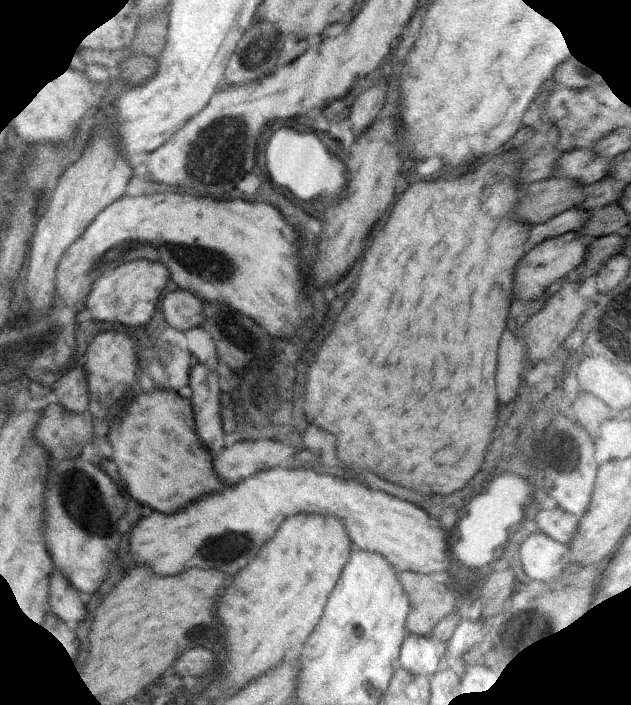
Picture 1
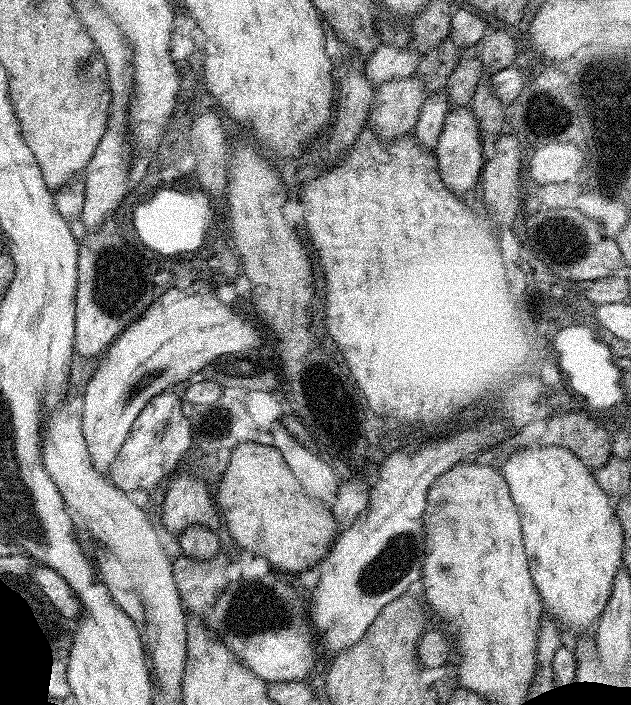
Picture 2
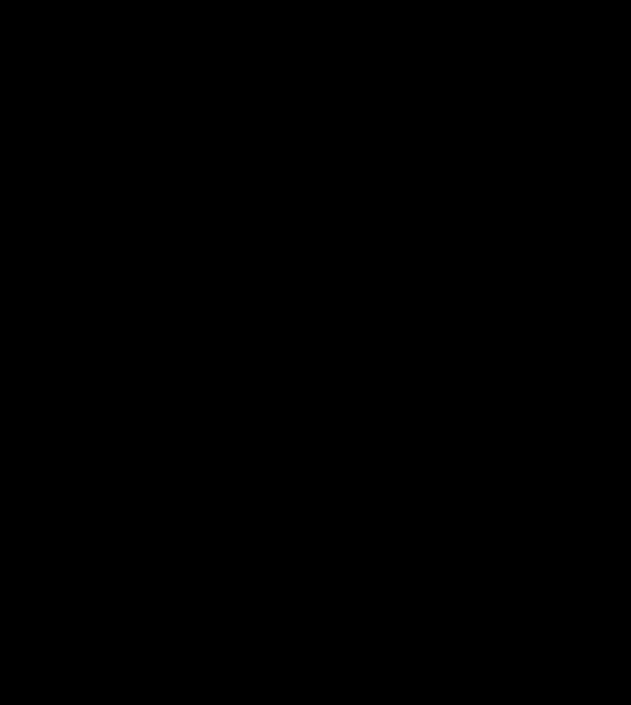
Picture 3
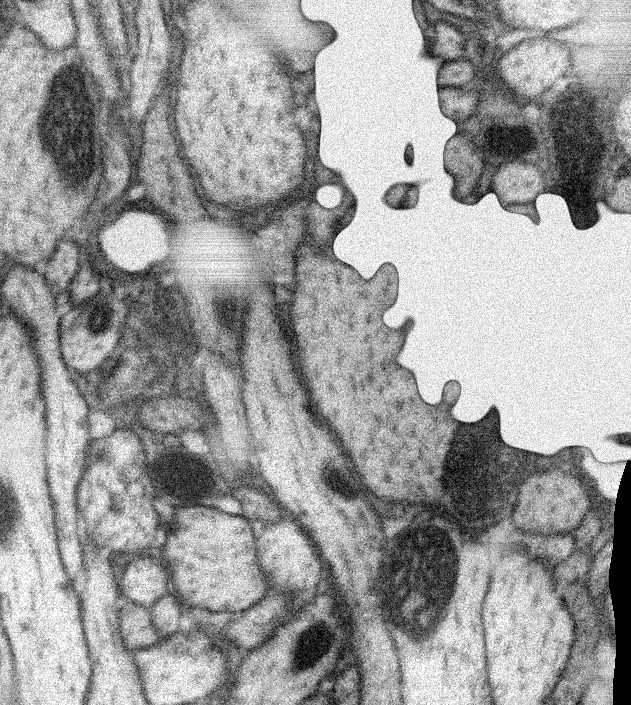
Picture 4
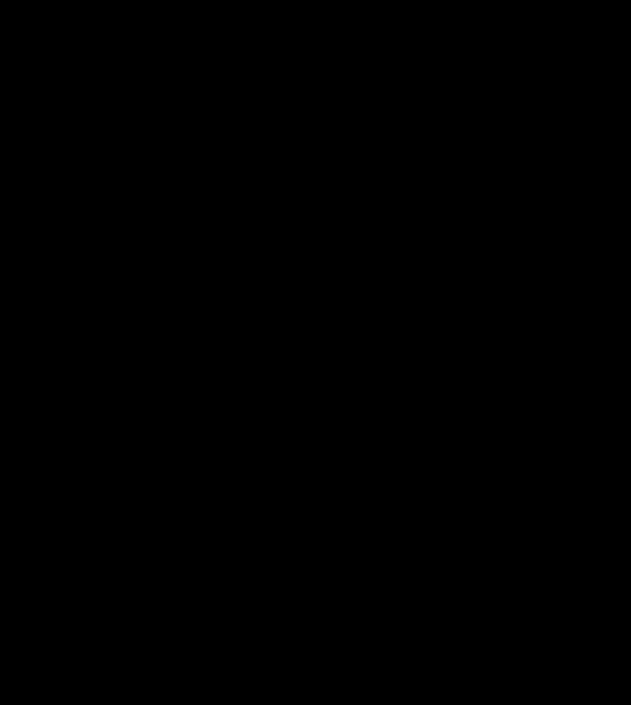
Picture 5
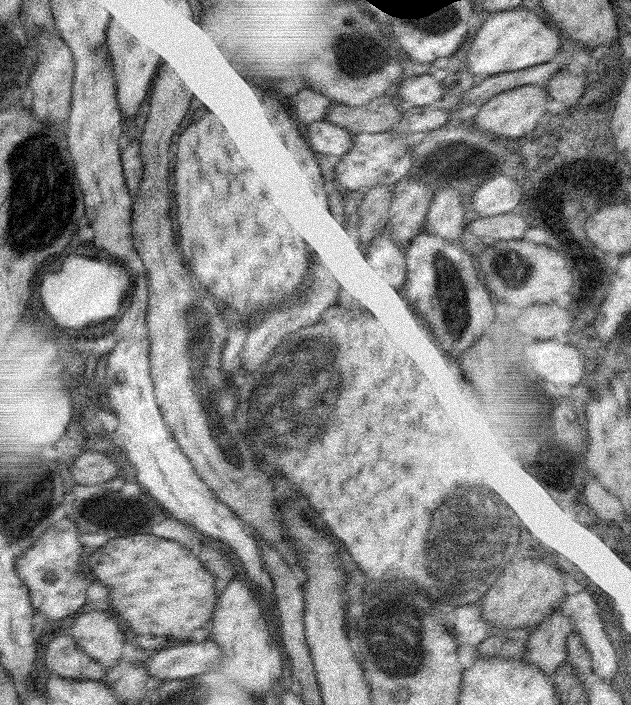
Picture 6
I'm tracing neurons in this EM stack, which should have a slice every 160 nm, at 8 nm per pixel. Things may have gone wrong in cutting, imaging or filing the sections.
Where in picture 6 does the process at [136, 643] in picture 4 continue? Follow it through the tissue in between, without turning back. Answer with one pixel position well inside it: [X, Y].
[61, 657]

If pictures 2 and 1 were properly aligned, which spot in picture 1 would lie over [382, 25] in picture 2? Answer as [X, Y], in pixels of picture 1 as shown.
[577, 146]

